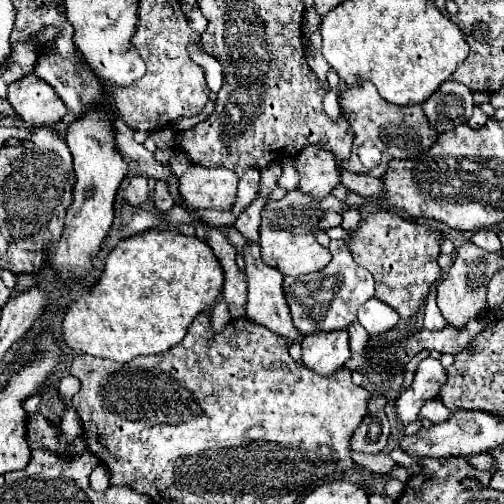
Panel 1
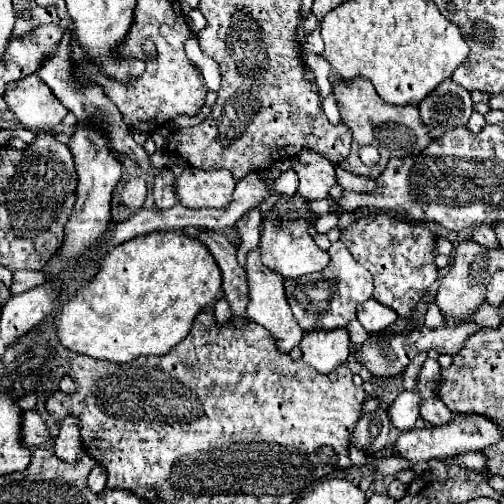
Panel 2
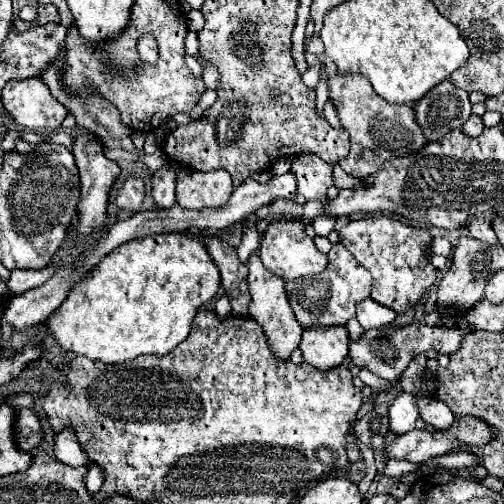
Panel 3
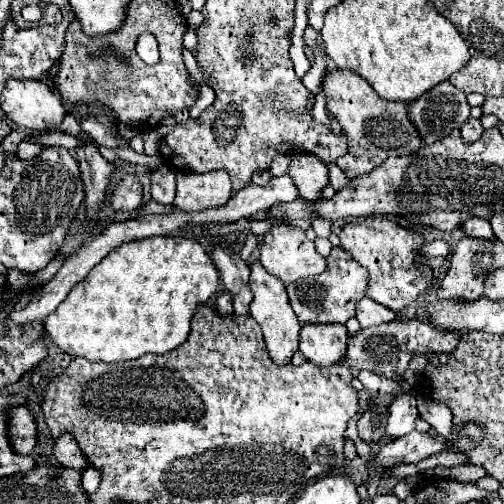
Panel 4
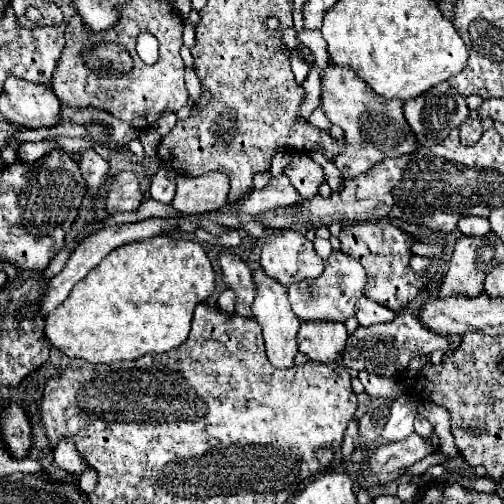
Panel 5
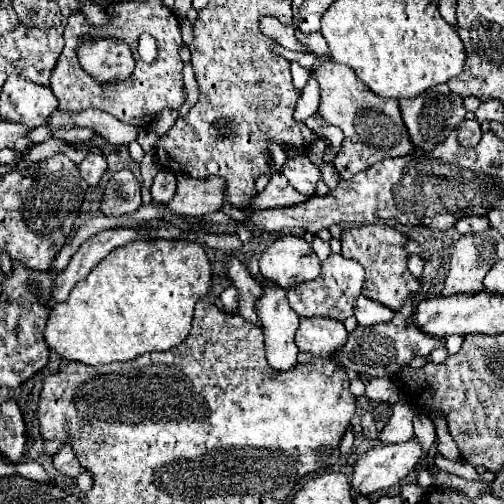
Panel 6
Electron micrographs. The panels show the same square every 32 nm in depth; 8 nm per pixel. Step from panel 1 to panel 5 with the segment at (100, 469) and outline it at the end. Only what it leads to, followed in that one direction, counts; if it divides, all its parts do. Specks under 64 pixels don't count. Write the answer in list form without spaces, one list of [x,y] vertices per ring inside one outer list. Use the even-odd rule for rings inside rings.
[[[88,468],[82,476],[80,476],[80,490],[84,492],[84,494],[88,494],[88,492],[92,492],[92,488],[96,488],[96,474],[92,472],[92,468]]]

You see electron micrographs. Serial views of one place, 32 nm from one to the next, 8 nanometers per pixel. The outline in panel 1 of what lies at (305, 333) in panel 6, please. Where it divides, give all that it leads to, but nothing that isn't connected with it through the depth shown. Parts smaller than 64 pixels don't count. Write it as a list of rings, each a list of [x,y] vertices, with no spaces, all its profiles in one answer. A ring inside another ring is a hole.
[[[348,332],[312,334],[302,340],[302,362],[320,376],[332,376],[350,358]]]

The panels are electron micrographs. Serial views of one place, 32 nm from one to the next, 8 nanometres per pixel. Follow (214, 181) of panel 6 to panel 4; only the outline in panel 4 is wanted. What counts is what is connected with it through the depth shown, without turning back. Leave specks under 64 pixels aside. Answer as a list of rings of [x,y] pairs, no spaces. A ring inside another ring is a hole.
[[[212,170],[208,174],[178,172],[176,178],[176,200],[174,206],[180,210],[206,210],[220,208],[230,198],[230,176],[228,172]]]

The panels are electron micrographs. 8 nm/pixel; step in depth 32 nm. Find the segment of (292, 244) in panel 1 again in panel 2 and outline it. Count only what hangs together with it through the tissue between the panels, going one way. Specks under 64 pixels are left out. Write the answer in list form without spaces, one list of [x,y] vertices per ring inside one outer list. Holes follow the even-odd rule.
[[[294,194],[286,198],[286,202],[274,204],[262,218],[262,232],[260,232],[260,252],[262,262],[274,270],[280,272],[284,278],[300,278],[304,274],[320,272],[328,262],[330,254],[314,242],[308,228],[314,226],[318,214],[310,210],[310,200],[300,198],[300,194]]]

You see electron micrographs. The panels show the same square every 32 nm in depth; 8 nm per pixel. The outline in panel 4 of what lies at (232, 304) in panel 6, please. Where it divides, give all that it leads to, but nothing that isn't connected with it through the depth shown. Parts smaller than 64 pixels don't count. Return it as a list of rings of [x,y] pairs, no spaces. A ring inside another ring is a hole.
[[[224,292],[224,294],[218,296],[218,300],[216,300],[216,310],[218,310],[220,316],[226,316],[226,314],[232,314],[232,312],[234,312],[234,310],[232,310],[232,298],[230,298],[228,292]]]

